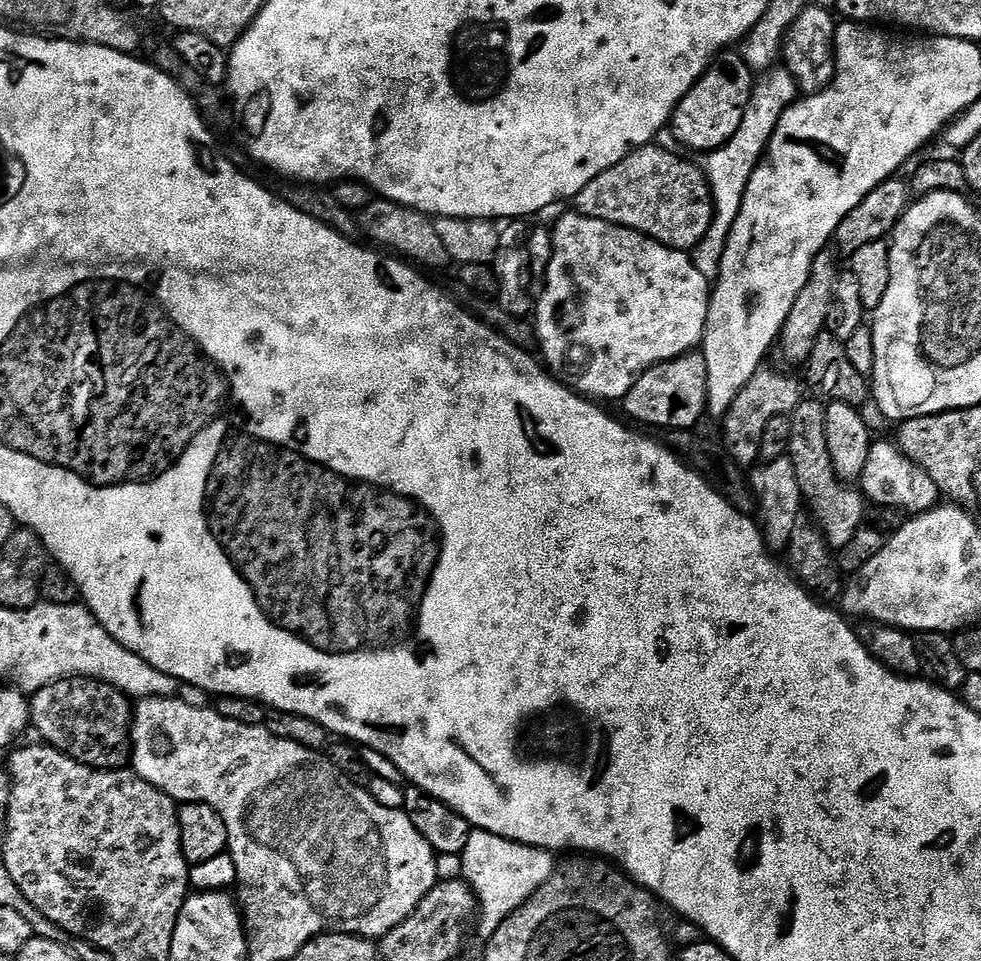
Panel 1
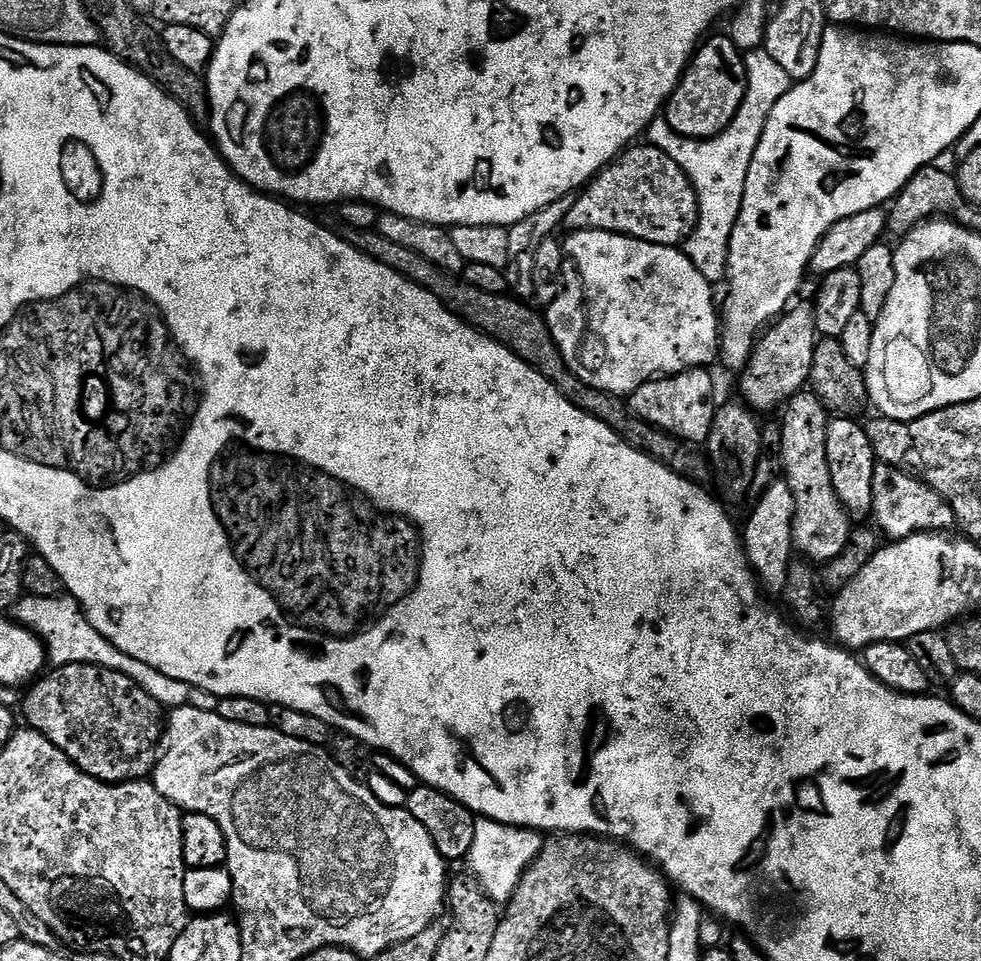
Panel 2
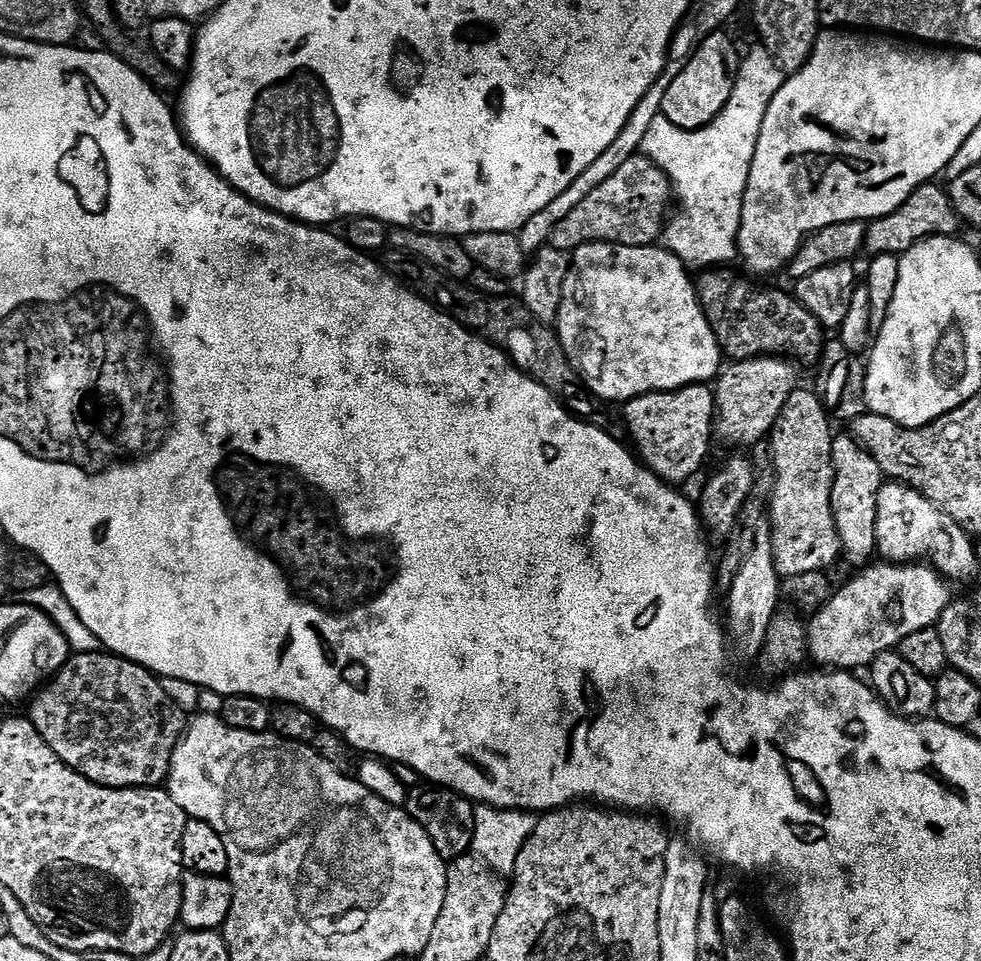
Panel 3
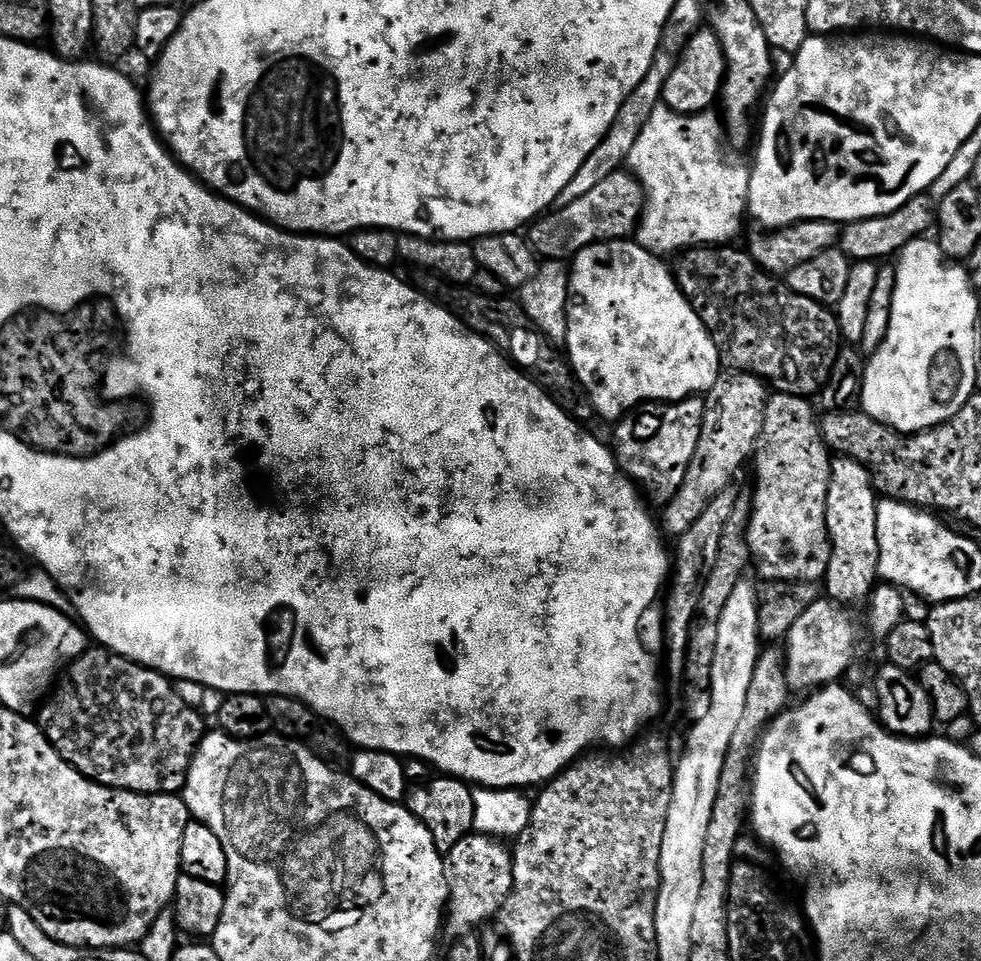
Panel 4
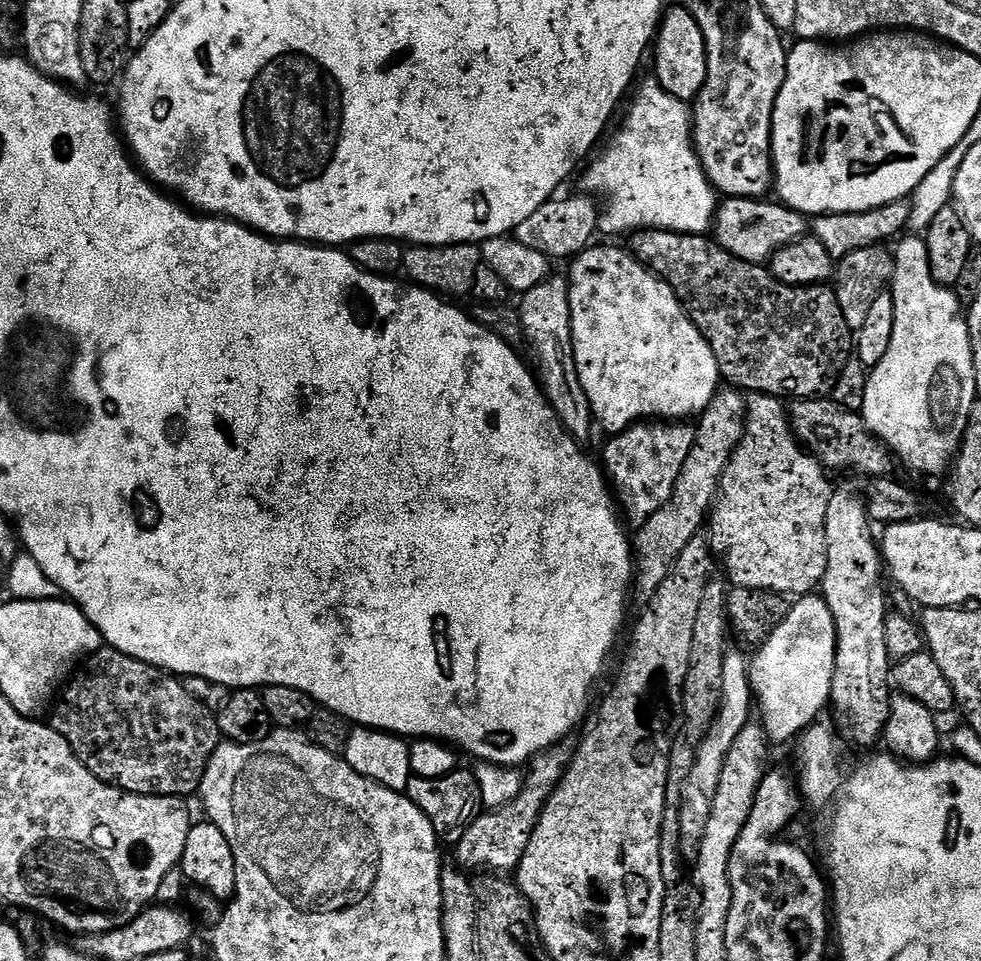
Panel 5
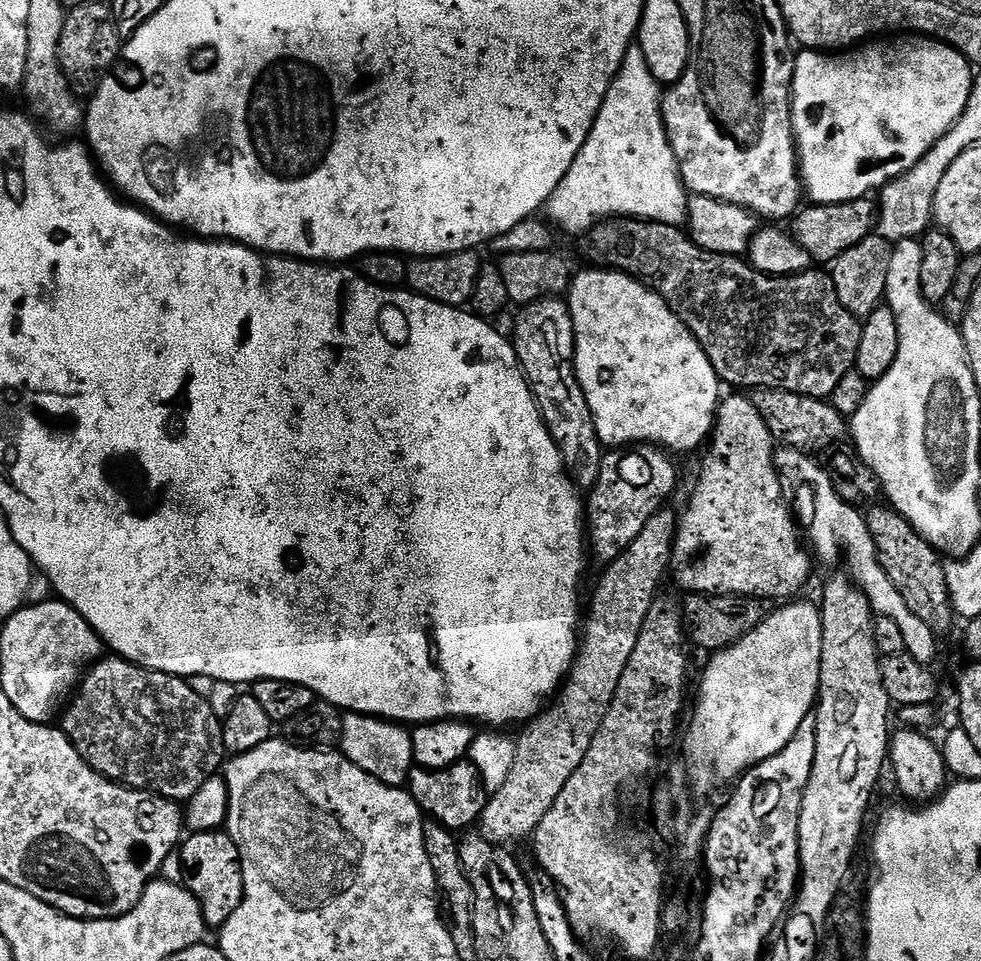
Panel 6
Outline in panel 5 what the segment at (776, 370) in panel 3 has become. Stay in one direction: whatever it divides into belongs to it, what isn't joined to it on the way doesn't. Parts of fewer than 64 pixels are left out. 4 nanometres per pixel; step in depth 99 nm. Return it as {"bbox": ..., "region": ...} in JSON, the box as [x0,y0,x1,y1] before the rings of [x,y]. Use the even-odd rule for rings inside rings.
{"bbox":[634,386,745,602],"region":[[[724,386],[695,421],[694,446],[686,454],[678,482],[674,482],[674,494],[666,498],[662,510],[656,511],[634,536],[634,592],[641,596],[641,601],[647,602],[656,593],[666,574],[670,574],[670,566],[674,566],[678,554],[690,546],[694,537],[701,535],[703,528],[700,527],[703,524],[705,527],[709,519],[722,474],[744,433],[745,411],[745,397],[737,389]]]}

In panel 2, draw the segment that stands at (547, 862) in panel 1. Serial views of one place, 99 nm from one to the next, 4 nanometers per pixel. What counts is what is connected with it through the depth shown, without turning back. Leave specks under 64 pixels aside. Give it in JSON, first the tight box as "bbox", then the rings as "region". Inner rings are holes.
{"bbox":[466,819,545,906],"region":[[[477,819],[474,830],[474,846],[470,846],[466,857],[467,871],[480,885],[484,895],[497,906],[507,905],[522,874],[538,858],[544,848],[545,837],[530,828],[512,828],[509,824],[499,824],[493,820]]]}

